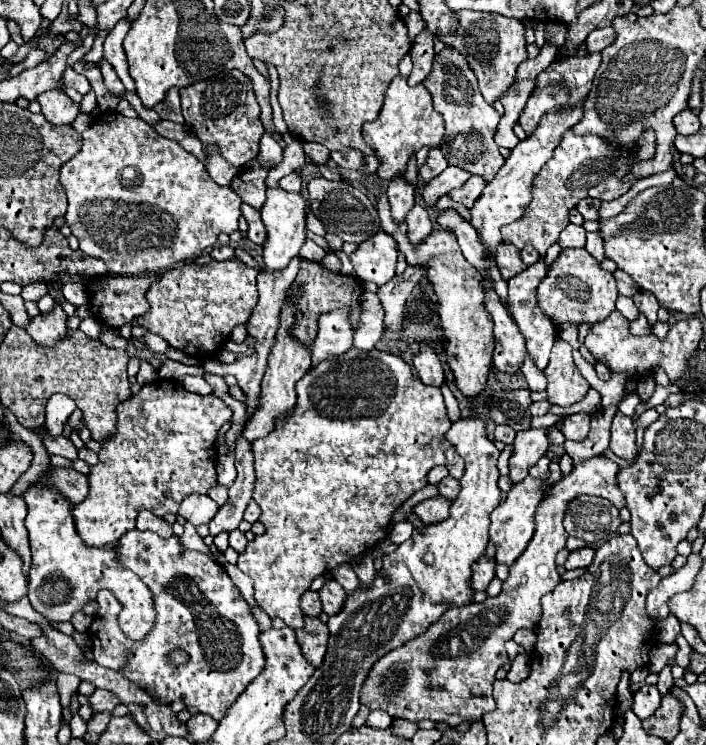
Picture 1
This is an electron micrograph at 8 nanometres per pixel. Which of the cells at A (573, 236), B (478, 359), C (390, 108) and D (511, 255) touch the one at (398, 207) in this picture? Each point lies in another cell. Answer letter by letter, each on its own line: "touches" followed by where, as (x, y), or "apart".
A: apart
B: touches (390, 212)
C: touches (395, 178)
D: apart

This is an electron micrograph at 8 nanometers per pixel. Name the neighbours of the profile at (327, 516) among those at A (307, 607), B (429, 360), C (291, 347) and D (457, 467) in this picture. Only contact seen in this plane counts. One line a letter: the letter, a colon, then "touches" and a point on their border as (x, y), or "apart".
A: touches (299, 604)
B: touches (421, 380)
C: touches (287, 414)
D: touches (444, 454)

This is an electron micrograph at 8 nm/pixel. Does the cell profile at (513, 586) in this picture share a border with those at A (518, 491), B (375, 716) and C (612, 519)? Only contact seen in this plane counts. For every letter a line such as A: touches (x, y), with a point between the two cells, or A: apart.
A: touches (531, 536)
B: touches (383, 711)
C: touches (580, 495)

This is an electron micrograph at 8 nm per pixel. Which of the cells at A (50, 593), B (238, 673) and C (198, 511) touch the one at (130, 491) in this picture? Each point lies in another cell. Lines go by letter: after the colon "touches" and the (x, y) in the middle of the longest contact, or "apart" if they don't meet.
A: touches (79, 535)
B: touches (122, 535)
C: touches (188, 495)

